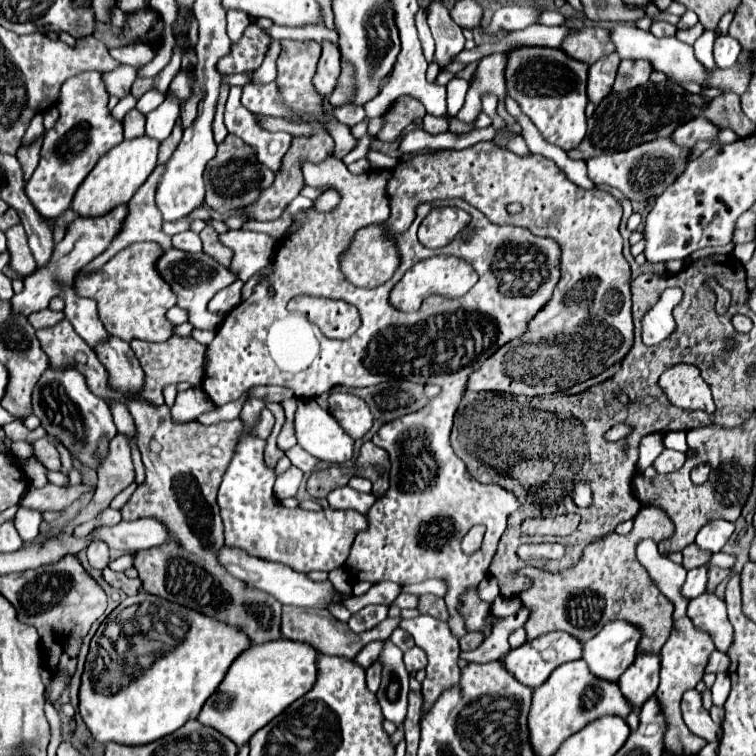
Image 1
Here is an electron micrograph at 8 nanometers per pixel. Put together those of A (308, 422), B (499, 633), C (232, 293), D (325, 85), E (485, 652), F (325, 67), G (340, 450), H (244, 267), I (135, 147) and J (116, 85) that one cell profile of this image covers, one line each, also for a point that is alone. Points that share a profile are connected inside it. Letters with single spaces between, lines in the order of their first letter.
A G
B E
C
D F
H
I
J

